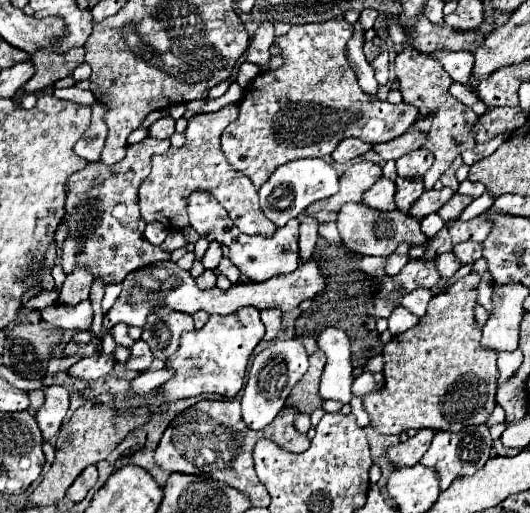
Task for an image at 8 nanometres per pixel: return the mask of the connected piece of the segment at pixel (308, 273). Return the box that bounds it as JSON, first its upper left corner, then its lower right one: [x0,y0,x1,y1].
[98,260,326,340]

